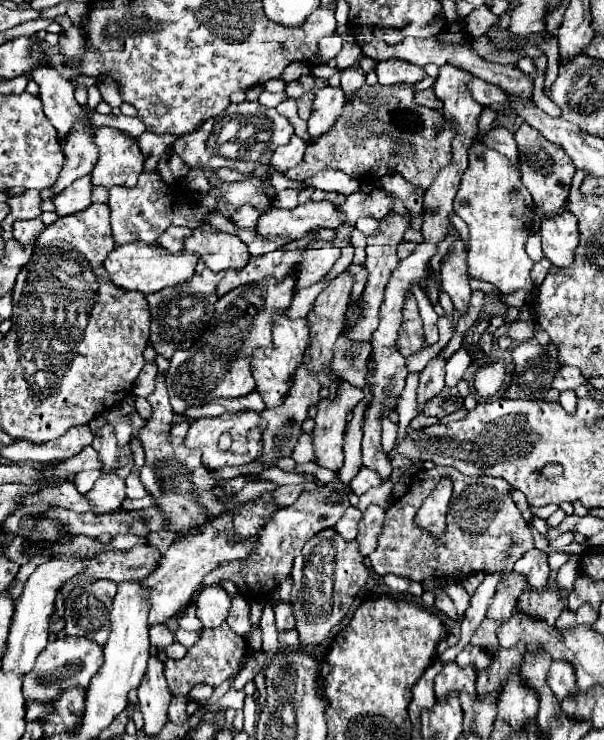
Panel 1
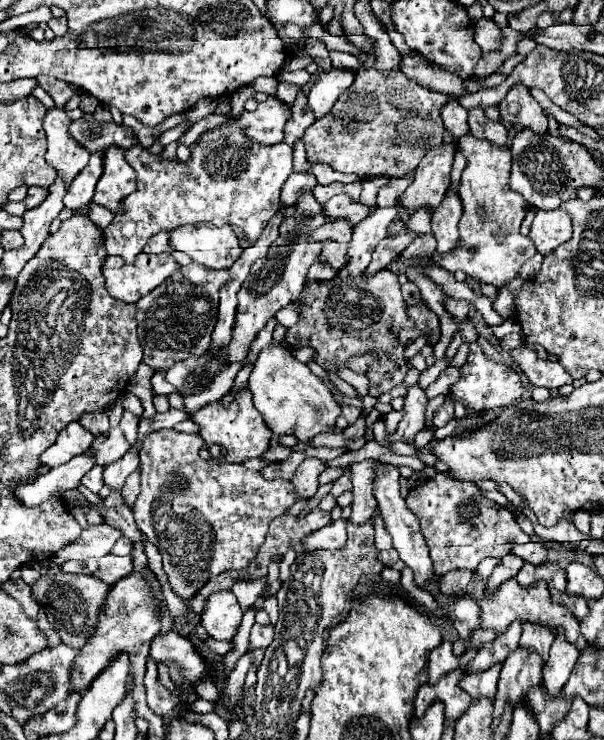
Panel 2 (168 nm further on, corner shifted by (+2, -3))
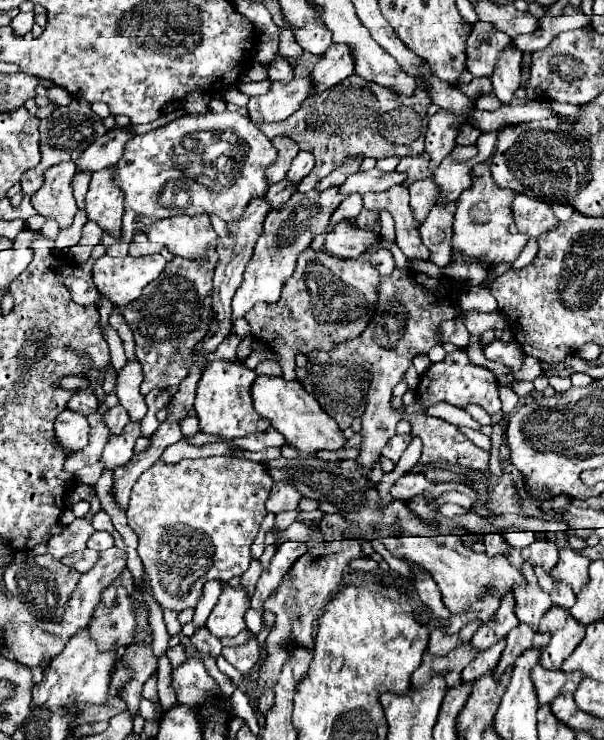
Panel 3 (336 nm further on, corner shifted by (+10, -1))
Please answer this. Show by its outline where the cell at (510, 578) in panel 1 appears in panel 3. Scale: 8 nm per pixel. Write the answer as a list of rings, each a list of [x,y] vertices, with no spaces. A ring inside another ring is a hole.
[[[486,533],[482,535],[482,543],[488,555],[506,555],[508,551],[508,543],[504,541],[502,533]]]

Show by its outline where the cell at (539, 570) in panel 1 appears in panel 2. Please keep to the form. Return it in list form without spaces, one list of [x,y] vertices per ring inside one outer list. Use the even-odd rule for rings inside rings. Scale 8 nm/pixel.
[[[528,543],[528,545],[516,545],[512,549],[514,555],[518,555],[522,561],[532,565],[542,565],[548,561],[548,547],[544,543]]]

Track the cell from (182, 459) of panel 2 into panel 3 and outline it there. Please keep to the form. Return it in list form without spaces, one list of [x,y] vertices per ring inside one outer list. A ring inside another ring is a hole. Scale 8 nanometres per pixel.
[[[206,457],[199,459],[182,459],[175,464],[166,464],[156,461],[132,487],[130,505],[126,511],[128,525],[138,535],[138,555],[142,559],[144,571],[148,575],[148,585],[152,589],[152,595],[156,603],[162,609],[182,611],[188,607],[194,607],[202,595],[204,583],[212,579],[232,579],[236,575],[242,575],[248,565],[216,565],[212,559],[214,553],[222,557],[226,547],[232,549],[250,549],[258,527],[262,519],[266,517],[267,510],[264,507],[268,499],[268,491],[272,489],[272,479],[268,479],[268,473],[264,467],[256,461],[248,459],[236,459],[236,457]]]

